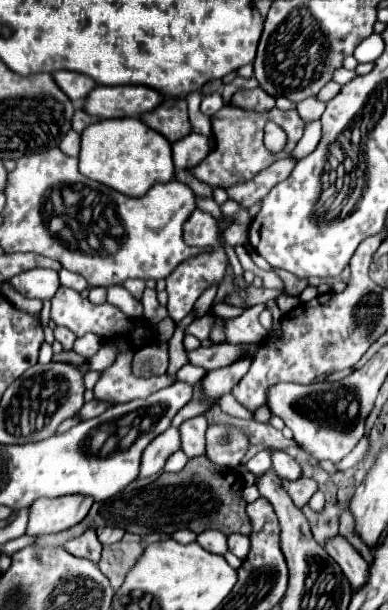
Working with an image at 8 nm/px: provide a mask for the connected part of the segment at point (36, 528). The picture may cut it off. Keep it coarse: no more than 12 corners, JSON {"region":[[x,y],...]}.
{"region":[[90,495],[38,499],[26,535],[48,535],[78,525]]}

